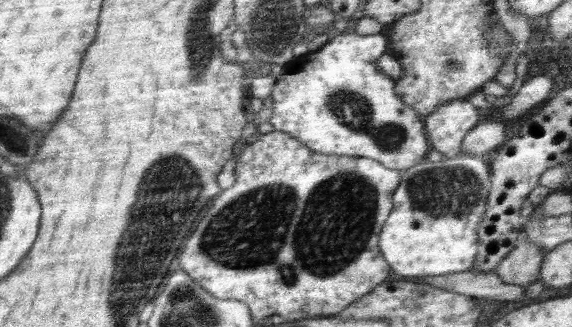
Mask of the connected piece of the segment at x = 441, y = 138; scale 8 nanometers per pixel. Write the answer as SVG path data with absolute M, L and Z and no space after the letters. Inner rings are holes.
M462 99L440 104L430 112L425 118L425 125L434 150L447 159L462 156L462 139L480 122L478 109Z

